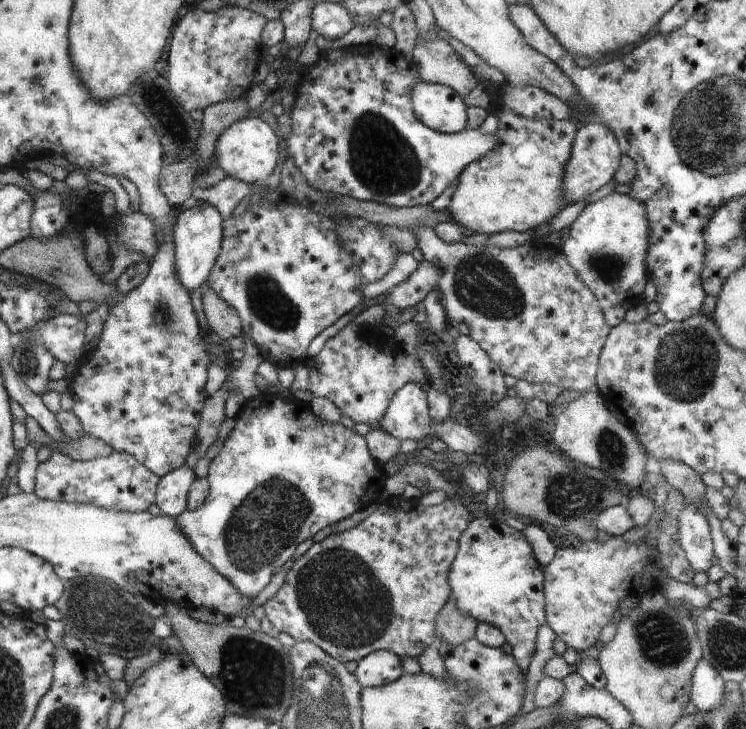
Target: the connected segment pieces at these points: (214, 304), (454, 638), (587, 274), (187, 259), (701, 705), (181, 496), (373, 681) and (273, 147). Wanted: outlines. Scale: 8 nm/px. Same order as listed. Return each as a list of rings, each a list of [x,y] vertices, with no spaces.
[[[205,289],[202,308],[210,328],[225,342],[243,333],[242,321],[239,314],[236,314],[236,309],[232,308],[223,297],[218,296],[215,290]]]
[[[448,600],[439,616],[436,616],[435,627],[436,632],[440,634],[441,642],[446,642],[450,646],[460,646],[466,640],[475,638],[479,623],[479,620],[460,612],[454,600]]]
[[[620,193],[608,194],[596,202],[588,203],[578,218],[570,225],[567,239],[560,245],[568,264],[578,273],[580,280],[595,293],[608,324],[620,324],[626,310],[640,302],[644,286],[650,278],[647,271],[647,255],[650,251],[651,225],[647,209],[639,200]]]
[[[208,202],[198,203],[190,209],[184,208],[176,218],[172,227],[175,242],[176,276],[179,277],[180,284],[189,293],[192,293],[206,282],[210,270],[218,262],[224,238],[223,221],[218,209]]]
[[[703,658],[691,680],[691,701],[698,712],[712,712],[720,708],[723,695],[723,676]]]
[[[183,465],[164,476],[159,484],[159,494],[156,499],[162,515],[175,518],[187,510],[187,494],[196,478],[194,470],[188,465]]]
[[[376,650],[357,663],[355,676],[363,688],[394,683],[404,675],[402,658],[395,652]]]
[[[258,117],[242,119],[231,124],[220,134],[215,148],[215,166],[222,168],[228,176],[244,182],[267,182],[266,178],[274,172],[280,156],[280,142],[274,130]]]

